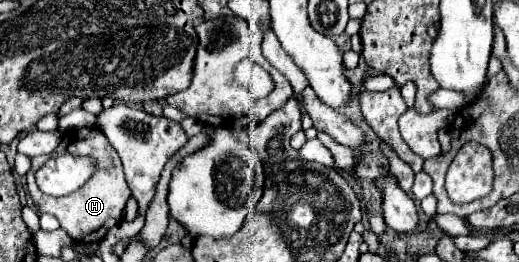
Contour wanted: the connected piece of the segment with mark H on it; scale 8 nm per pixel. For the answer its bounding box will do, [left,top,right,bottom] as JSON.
[28,128,130,242]

